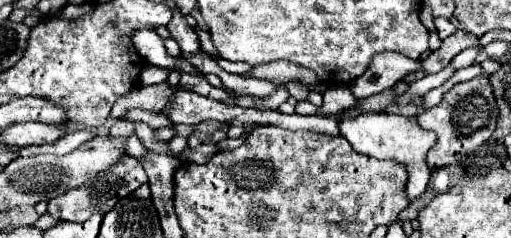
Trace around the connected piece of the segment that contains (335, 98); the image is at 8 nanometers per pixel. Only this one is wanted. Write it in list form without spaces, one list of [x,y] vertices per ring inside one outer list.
[[[336,86],[336,88],[328,88],[328,92],[324,92],[324,104],[320,106],[320,112],[336,114],[336,112],[354,108],[356,104],[358,104],[358,98],[350,92],[350,88]]]

